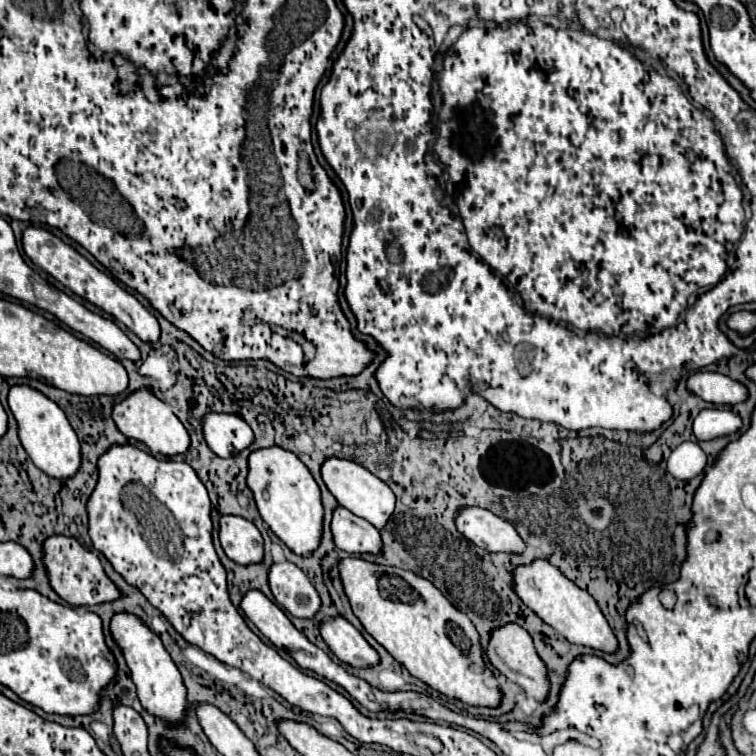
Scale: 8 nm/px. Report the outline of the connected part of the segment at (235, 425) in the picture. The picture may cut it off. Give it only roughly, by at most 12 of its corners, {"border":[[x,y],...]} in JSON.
{"border":[[235,414],[201,418],[207,446],[229,458],[253,442]]}

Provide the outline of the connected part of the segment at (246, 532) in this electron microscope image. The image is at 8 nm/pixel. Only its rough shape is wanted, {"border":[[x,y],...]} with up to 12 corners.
{"border":[[243,516],[219,518],[219,542],[237,564],[263,560],[263,538]]}

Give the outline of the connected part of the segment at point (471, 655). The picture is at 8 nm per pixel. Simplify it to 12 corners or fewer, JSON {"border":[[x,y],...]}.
{"border":[[339,560],[363,628],[411,676],[499,704],[475,626],[429,580]]}

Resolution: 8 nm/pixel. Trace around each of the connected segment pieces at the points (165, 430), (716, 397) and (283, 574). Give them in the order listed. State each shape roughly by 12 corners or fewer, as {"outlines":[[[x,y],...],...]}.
{"outlines":[[[149,386],[111,416],[119,432],[151,452],[189,448],[187,430]],[[695,372],[687,390],[705,402],[737,404],[747,390],[717,372]],[[273,562],[269,588],[289,614],[311,618],[321,600],[291,562]]]}

